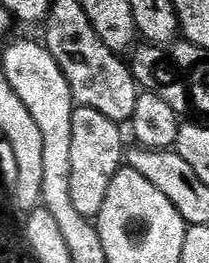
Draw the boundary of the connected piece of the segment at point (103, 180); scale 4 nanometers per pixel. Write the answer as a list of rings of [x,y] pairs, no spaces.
[[[75,106],[72,113],[72,201],[76,204],[76,210],[91,221],[97,220],[100,209],[104,209],[104,197],[108,197],[108,189],[116,173],[124,166],[122,131],[123,128],[108,117],[104,117],[104,113],[96,113],[96,109]]]

